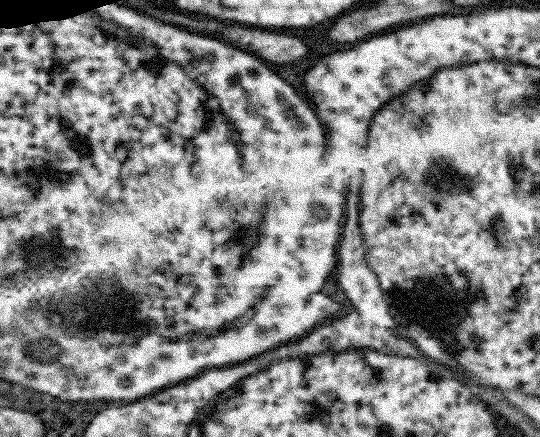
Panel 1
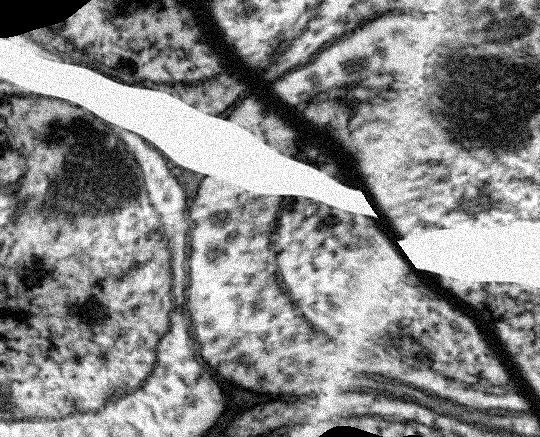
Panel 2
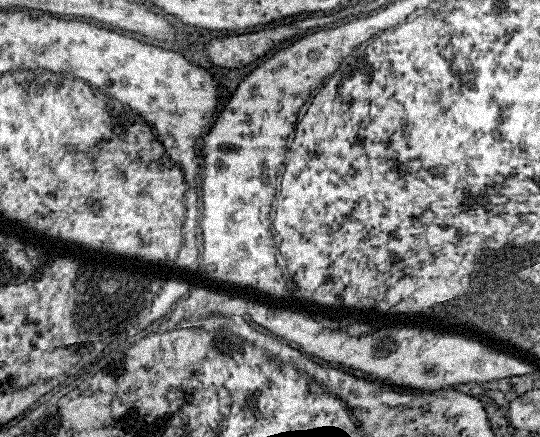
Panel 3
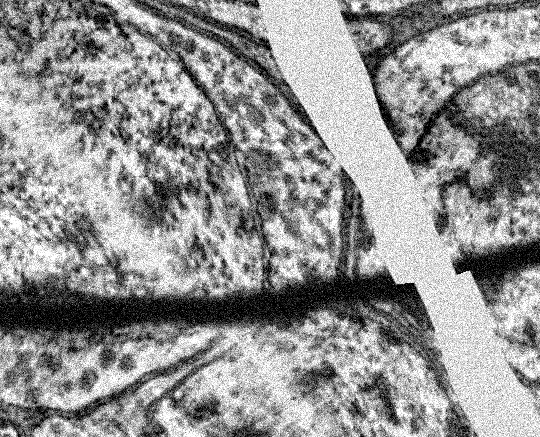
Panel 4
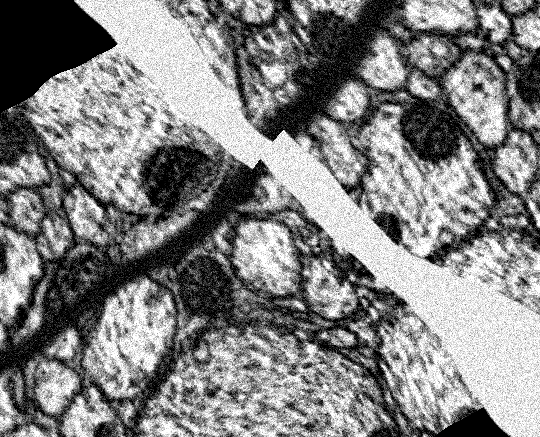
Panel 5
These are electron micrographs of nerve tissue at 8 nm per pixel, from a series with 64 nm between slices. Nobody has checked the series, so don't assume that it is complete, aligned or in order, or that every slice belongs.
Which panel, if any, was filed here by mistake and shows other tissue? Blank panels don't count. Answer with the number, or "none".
5

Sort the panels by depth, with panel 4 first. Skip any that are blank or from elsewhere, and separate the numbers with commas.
4, 3, 2, 1

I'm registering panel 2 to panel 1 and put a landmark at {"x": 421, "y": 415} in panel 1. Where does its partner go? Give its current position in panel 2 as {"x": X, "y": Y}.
{"x": 138, "y": 22}

